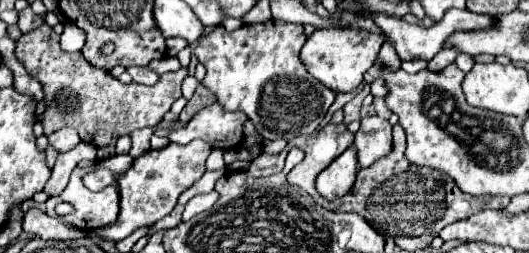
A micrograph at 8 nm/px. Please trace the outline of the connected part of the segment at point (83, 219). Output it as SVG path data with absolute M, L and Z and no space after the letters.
M97 163L91 167L76 168L72 172L66 190L62 194L58 194L58 196L48 198L48 202L46 202L48 216L56 216L56 210L54 210L56 204L68 202L68 204L74 206L74 212L64 216L64 220L74 224L80 230L102 228L106 224L112 224L118 218L120 196L118 196L114 186L108 186L108 188L100 190L100 192L90 192L82 184L82 176L95 167L97 167Z

